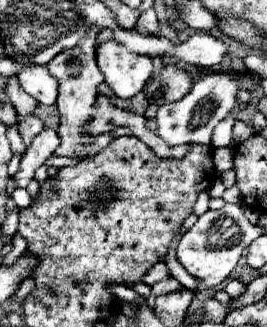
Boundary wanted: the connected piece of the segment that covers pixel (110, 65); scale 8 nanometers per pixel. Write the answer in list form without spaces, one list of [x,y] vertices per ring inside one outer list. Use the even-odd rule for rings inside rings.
[[[104,42],[96,50],[98,68],[104,74],[104,82],[118,98],[132,98],[144,90],[144,84],[152,72],[152,58],[130,52],[120,42]]]

